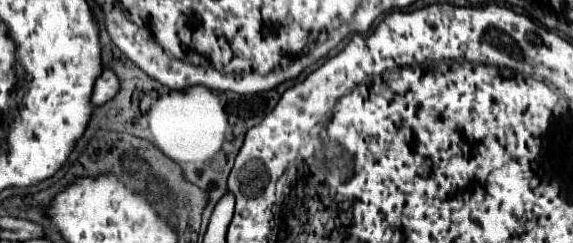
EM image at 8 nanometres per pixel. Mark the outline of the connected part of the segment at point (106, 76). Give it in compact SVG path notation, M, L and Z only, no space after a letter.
M105 69L105 71L97 77L97 81L95 81L93 95L91 95L91 105L95 105L95 107L103 105L105 101L109 101L109 99L117 93L117 89L119 89L119 81L117 81L115 73L109 71L109 69Z

